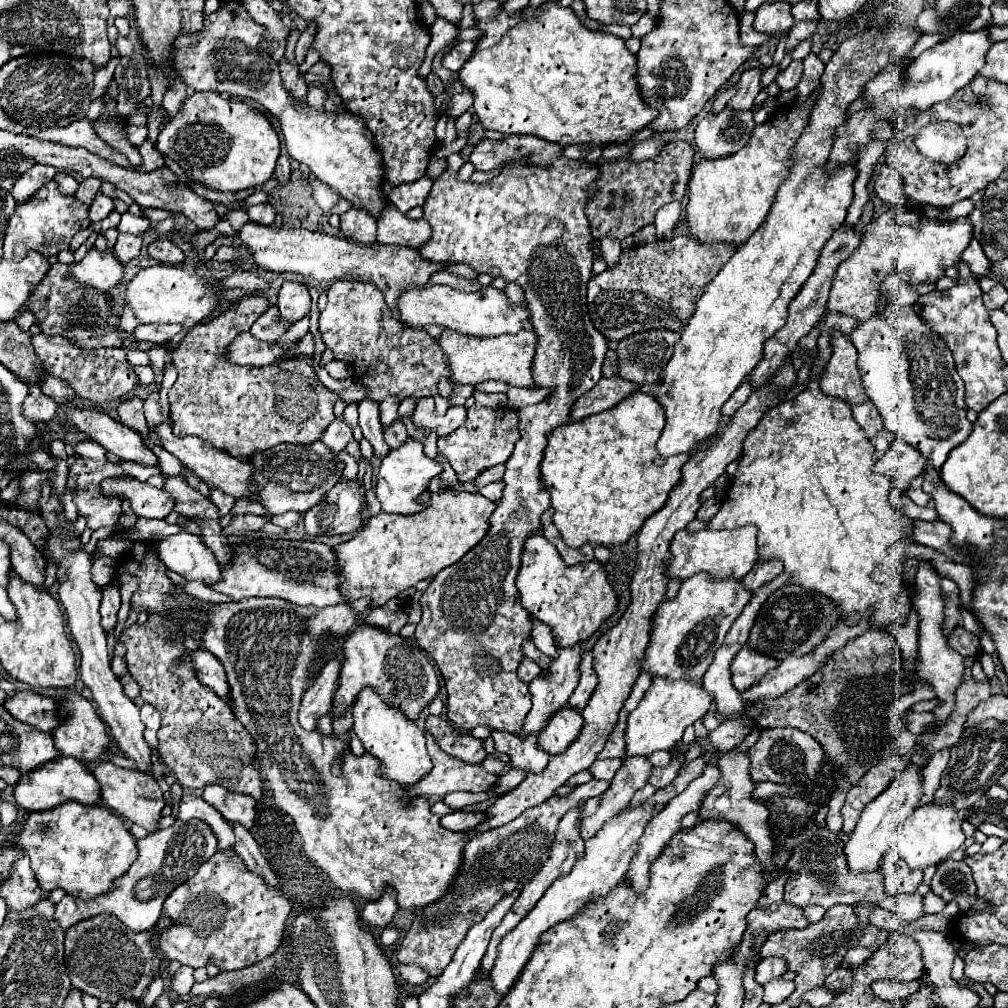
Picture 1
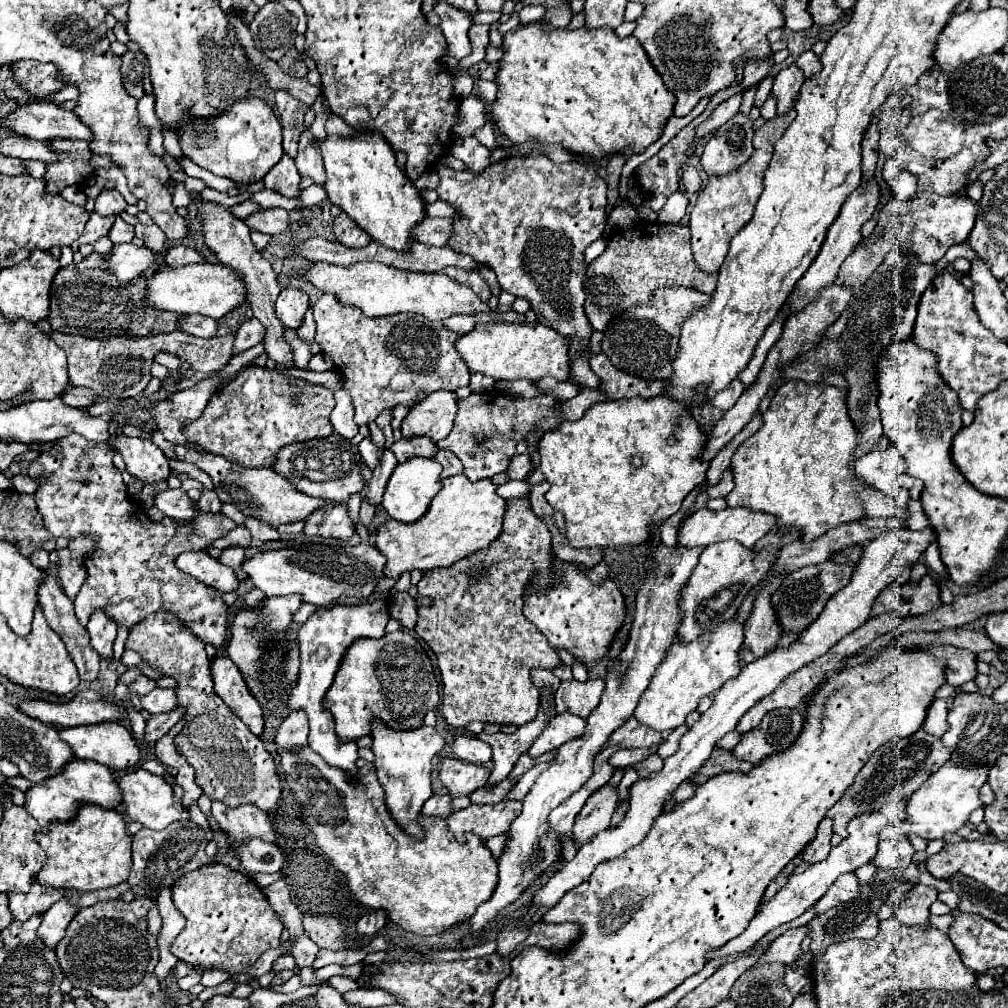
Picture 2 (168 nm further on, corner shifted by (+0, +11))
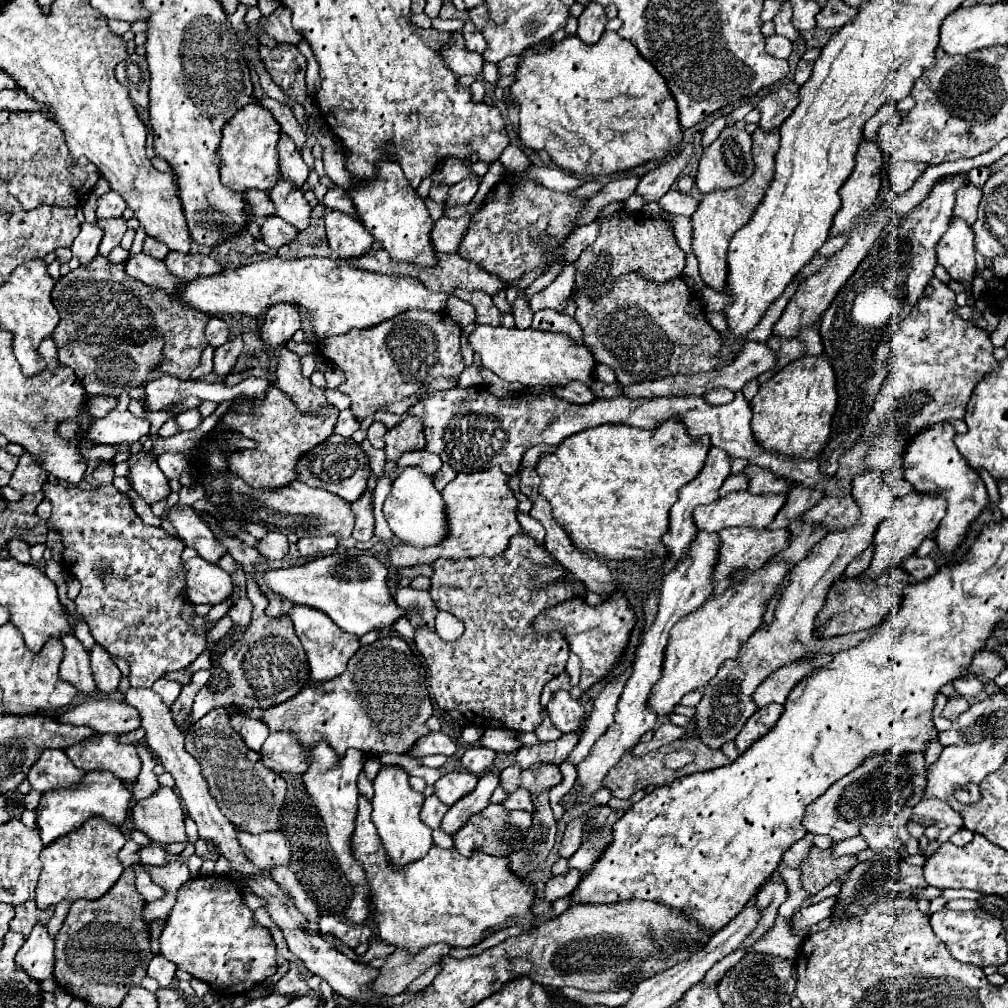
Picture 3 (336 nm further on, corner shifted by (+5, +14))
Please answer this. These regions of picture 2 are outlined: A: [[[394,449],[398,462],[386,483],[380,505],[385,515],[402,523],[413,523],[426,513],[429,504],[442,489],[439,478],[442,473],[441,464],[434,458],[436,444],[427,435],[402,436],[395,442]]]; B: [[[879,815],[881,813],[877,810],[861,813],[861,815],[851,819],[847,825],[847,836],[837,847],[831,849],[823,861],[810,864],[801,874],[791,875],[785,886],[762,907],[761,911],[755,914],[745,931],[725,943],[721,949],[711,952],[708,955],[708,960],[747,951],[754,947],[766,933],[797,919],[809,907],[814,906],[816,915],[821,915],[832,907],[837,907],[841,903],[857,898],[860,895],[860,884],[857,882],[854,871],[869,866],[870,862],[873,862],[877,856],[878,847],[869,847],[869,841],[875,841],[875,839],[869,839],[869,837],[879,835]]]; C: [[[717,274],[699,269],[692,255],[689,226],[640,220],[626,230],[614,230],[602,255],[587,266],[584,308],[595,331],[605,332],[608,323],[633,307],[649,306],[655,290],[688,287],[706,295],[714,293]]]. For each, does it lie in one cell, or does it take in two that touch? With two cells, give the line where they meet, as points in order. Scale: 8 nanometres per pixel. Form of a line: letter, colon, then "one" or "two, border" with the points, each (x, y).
A: two, border (433, 457), (414, 455), (398, 462)
B: two, border (853, 871), (841, 874), (814, 905)
C: one

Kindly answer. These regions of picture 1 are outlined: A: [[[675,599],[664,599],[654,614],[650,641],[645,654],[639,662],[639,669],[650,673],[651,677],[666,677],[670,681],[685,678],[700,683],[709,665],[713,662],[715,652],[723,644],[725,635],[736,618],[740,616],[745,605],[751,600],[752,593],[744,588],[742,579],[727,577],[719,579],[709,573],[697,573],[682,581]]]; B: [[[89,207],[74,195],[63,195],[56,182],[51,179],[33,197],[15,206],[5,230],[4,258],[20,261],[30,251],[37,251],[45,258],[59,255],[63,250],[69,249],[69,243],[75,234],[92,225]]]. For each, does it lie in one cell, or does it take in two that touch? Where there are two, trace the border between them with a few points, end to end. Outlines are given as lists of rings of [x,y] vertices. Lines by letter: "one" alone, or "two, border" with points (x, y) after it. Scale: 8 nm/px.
A: one
B: one

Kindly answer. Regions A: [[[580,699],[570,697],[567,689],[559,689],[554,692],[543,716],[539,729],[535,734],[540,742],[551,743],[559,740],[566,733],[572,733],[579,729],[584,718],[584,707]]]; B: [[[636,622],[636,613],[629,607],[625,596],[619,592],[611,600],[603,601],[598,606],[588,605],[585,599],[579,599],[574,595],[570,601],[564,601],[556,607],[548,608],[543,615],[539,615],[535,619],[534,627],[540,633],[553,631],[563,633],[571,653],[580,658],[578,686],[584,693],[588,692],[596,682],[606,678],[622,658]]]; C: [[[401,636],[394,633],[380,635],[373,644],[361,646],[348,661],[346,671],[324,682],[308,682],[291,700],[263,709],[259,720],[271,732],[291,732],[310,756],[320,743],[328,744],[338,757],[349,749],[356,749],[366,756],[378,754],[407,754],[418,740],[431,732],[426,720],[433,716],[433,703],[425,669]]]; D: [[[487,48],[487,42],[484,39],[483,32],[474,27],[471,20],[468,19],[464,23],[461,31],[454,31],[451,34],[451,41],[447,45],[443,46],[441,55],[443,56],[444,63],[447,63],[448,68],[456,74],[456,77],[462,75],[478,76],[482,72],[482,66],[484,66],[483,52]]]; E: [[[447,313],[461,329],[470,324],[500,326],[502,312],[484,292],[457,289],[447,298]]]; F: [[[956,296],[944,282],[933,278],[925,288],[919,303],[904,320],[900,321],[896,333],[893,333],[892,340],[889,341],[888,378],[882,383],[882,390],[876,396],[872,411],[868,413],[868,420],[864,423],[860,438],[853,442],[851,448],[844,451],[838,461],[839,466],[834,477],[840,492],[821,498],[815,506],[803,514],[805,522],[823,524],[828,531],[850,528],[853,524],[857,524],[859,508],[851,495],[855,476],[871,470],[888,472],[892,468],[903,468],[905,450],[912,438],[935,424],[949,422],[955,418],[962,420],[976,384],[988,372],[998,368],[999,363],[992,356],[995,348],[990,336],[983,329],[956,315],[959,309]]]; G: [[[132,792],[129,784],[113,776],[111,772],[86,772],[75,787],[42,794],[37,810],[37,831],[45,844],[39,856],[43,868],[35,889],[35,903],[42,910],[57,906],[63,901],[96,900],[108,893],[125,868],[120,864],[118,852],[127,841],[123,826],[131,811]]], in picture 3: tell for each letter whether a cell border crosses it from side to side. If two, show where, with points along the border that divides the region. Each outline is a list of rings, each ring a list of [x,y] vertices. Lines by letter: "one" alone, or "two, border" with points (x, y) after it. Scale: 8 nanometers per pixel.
A: two, border (546, 711), (551, 723), (563, 733)
B: one
C: one
D: two, border (461, 31), (460, 34), (464, 40), (465, 47), (468, 50), (481, 54)
E: two, border (452, 295), (467, 301), (473, 307), (475, 322)
F: one
G: two, border (122, 829), (102, 817), (92, 816), (78, 829), (61, 835), (45, 845)

